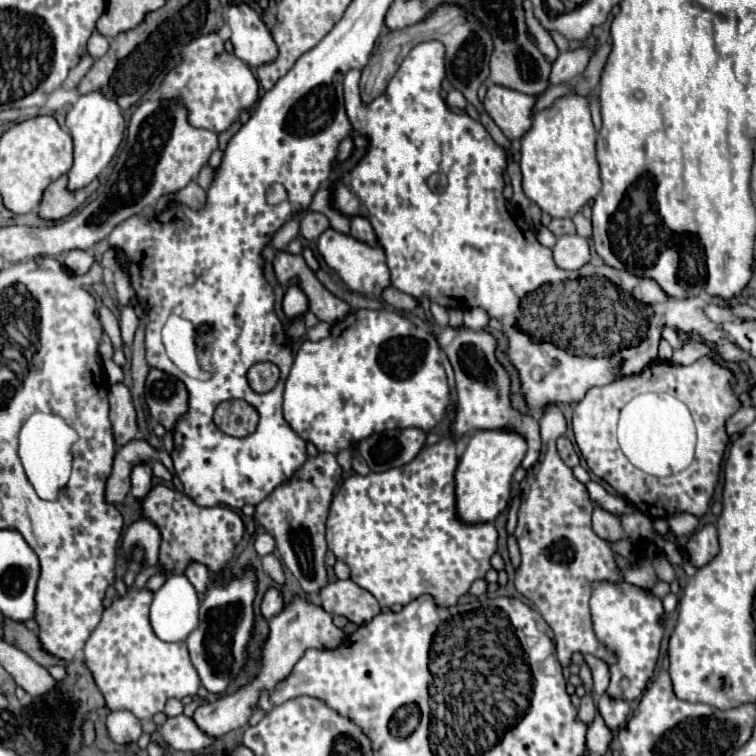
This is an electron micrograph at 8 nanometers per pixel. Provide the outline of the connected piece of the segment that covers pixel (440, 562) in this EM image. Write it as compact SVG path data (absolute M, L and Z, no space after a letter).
M449 438L439 440L433 446L425 446L417 458L401 468L391 468L387 472L371 472L367 476L359 476L359 474L351 474L349 478L343 480L343 484L339 486L339 492L333 498L331 504L331 512L329 512L329 520L327 520L327 544L329 550L337 556L337 560L343 560L349 568L351 568L351 580L361 586L363 590L371 592L375 596L375 600L379 602L379 606L393 606L393 604L409 604L415 598L419 598L421 594L431 594L435 596L439 606L453 606L457 604L459 596L469 592L471 584L477 578L483 578L487 574L487 570L491 568L491 556L497 550L497 530L493 524L475 524L475 526L465 526L457 520L455 516L455 482L453 482L453 474L457 468L457 452L455 452L455 442Z

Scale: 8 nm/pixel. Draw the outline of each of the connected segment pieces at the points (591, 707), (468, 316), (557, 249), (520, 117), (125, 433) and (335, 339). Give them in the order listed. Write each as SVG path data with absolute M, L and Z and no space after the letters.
M587 692L581 698L581 706L579 706L579 720L583 720L585 724L591 724L595 718L595 696L591 692Z
M471 308L471 310L465 310L465 320L463 320L463 324L465 324L467 328L481 330L481 328L485 328L485 326L489 324L489 320L491 320L491 316L489 316L485 310L481 310L481 308Z
M567 234L553 246L555 264L563 270L577 270L589 262L589 242L577 234Z
M489 84L483 106L485 112L493 118L493 122L503 130L503 134L509 140L515 140L521 138L531 126L533 102L535 96Z
M113 384L109 388L109 404L111 404L111 426L115 444L127 444L137 438L137 418L131 402L131 394L127 386Z
M353 310L345 320L337 322L331 328L329 338L319 340L319 342L309 342L305 340L295 356L291 374L285 382L285 398L283 398L283 416L289 422L289 426L295 430L295 434L299 434L305 442L315 444L315 448L319 452L327 452L327 454L337 454L343 448L351 448L357 442L369 438L369 434L375 432L383 432L383 430L395 430L395 428L421 428L423 432L429 432L437 426L437 422L441 422L445 418L445 408L449 404L449 386L447 386L447 376L445 370L441 366L441 358L439 358L439 344L433 338L433 334L425 328L417 328L413 326L407 318L403 318L397 312L389 312L389 310Z

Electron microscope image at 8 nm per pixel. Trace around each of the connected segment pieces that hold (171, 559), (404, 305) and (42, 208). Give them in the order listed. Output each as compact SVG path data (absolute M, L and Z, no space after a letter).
M163 484L151 488L151 492L141 500L141 516L155 524L161 532L159 566L165 576L185 574L187 566L199 562L209 568L211 574L223 574L225 566L231 562L239 538L243 538L243 522L237 512L227 506L203 508L197 506L187 494L171 490Z
M387 286L387 288L381 292L381 298L383 298L389 306L393 306L395 310L411 310L411 308L419 306L419 302L417 302L415 298L411 298L411 296L407 296L407 294L399 292L399 290L393 288L393 286Z
M67 176L51 182L47 186L47 190L43 192L43 198L41 198L41 204L39 204L39 218L41 220L51 220L51 222L57 222L57 220L63 220L67 218L69 214L73 214L83 202L85 198L99 186L99 180L95 180L91 186L79 190L79 192L67 192Z

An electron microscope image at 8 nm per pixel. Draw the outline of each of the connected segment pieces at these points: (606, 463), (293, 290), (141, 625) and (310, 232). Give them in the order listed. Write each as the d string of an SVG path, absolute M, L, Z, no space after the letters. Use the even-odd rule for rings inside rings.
M703 356L691 366L679 366L673 362L657 360L641 374L623 376L611 384L589 388L585 398L577 402L573 410L573 432L577 446L587 466L593 470L593 474L609 482L615 488L615 492L621 498L625 498L629 504L633 504L641 514L649 516L651 520L667 518L679 512L689 512L699 518L709 508L721 472L721 460L723 460L721 454L729 444L729 434L725 430L725 424L739 408L741 402L733 390L733 372L723 364L719 364L719 360L715 360L713 356ZM643 392L669 392L671 396L685 402L693 414L697 426L695 460L691 462L689 468L685 468L679 474L667 478L649 476L639 468L635 468L619 450L617 434L615 434L619 412L631 398Z
M297 284L287 286L281 308L283 308L285 318L287 318L289 322L293 322L295 318L303 316L303 314L309 310L309 298L307 298L307 294L301 290L301 286L297 286Z
M131 588L123 598L115 598L85 642L85 664L93 672L107 708L129 710L141 720L151 720L153 714L163 712L169 698L181 700L183 696L195 696L201 684L185 642L169 644L155 636L149 624L151 600L153 594L147 588Z
M307 212L303 218L301 218L301 230L299 234L305 238L305 240L315 240L319 238L327 228L329 228L329 220L325 214L321 212Z

